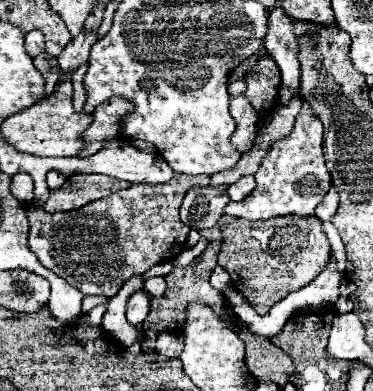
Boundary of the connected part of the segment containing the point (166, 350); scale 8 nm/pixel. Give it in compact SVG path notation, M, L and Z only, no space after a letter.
M168 331L161 332L155 343L155 351L164 357L180 357L182 347L184 347L184 337Z

